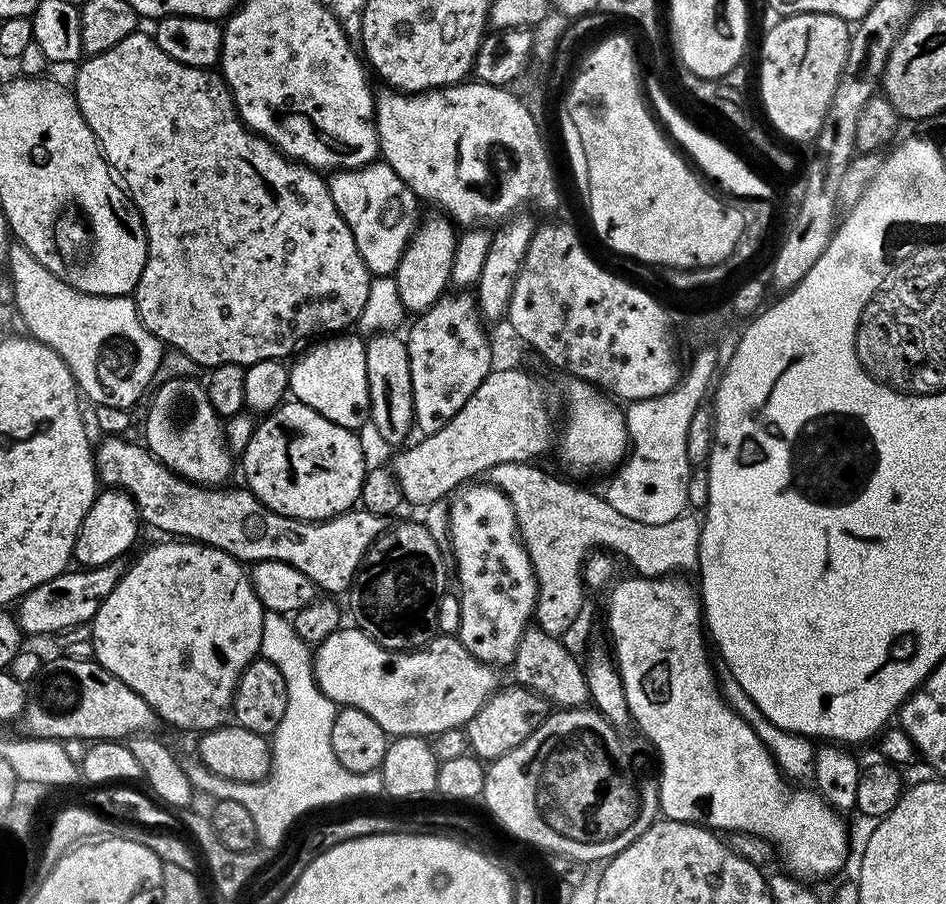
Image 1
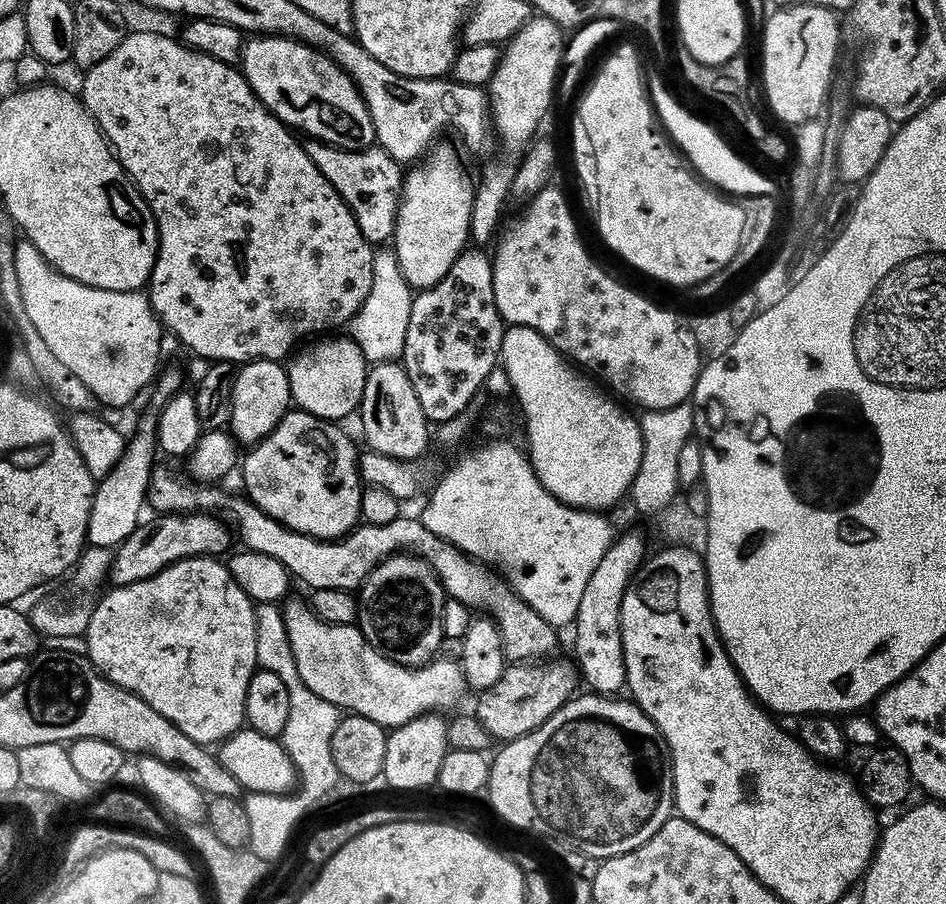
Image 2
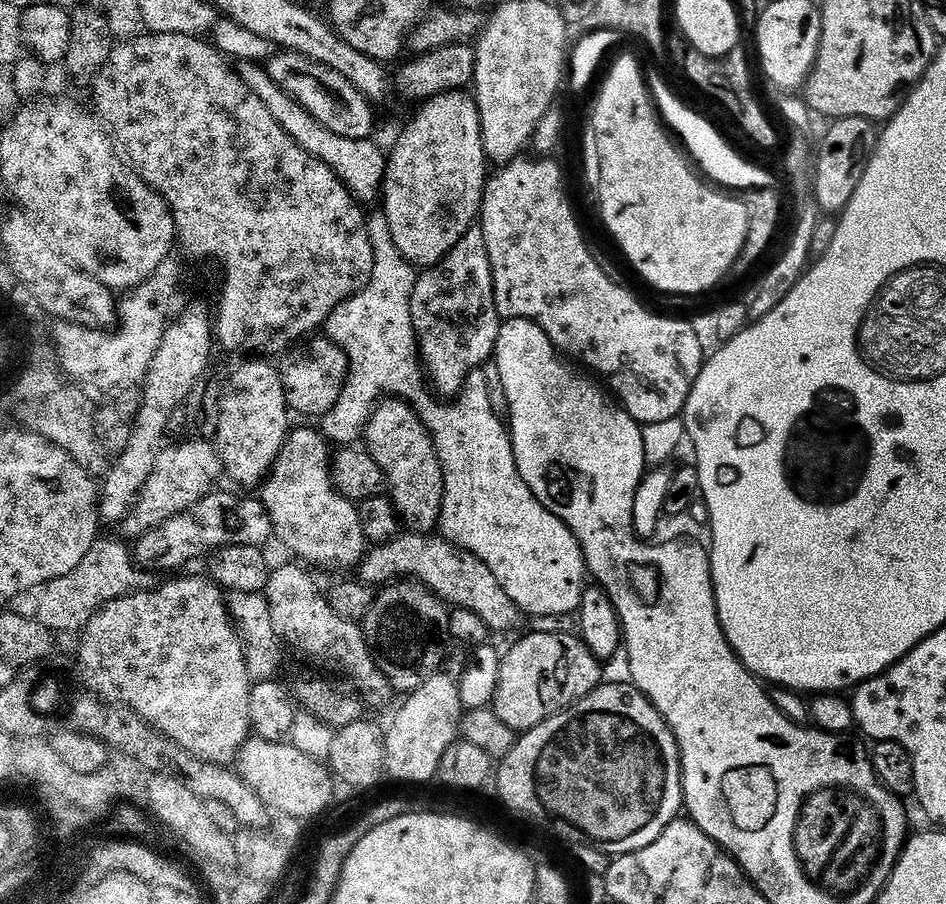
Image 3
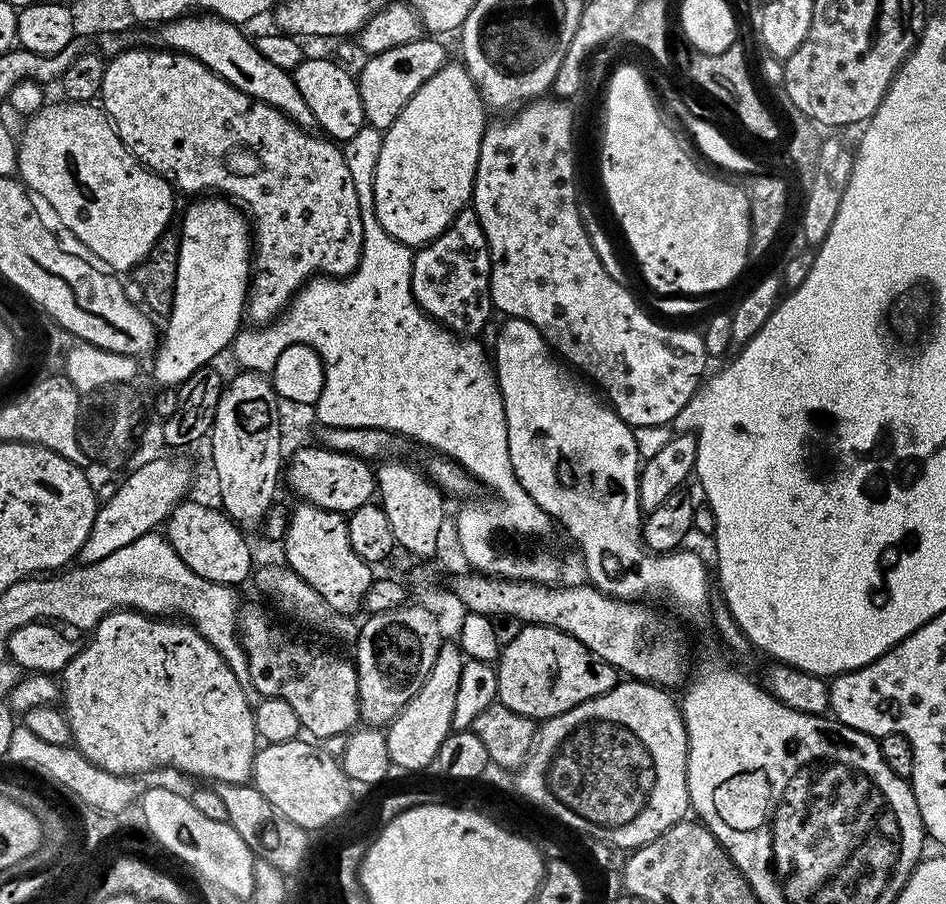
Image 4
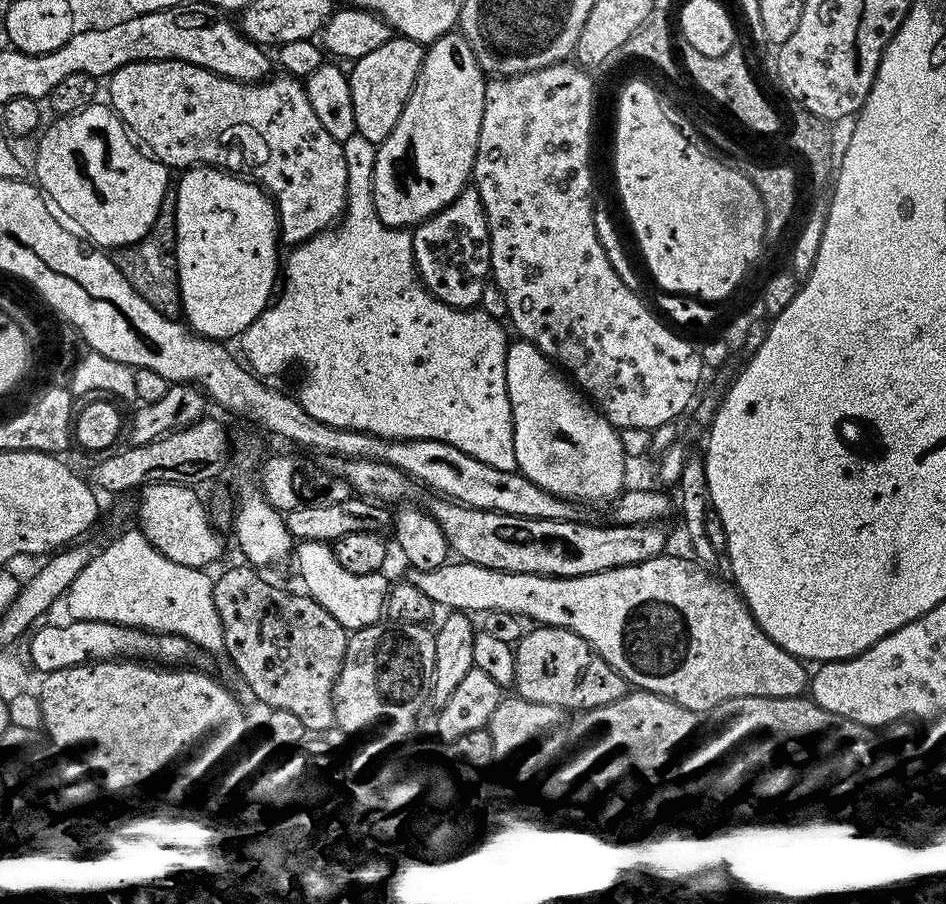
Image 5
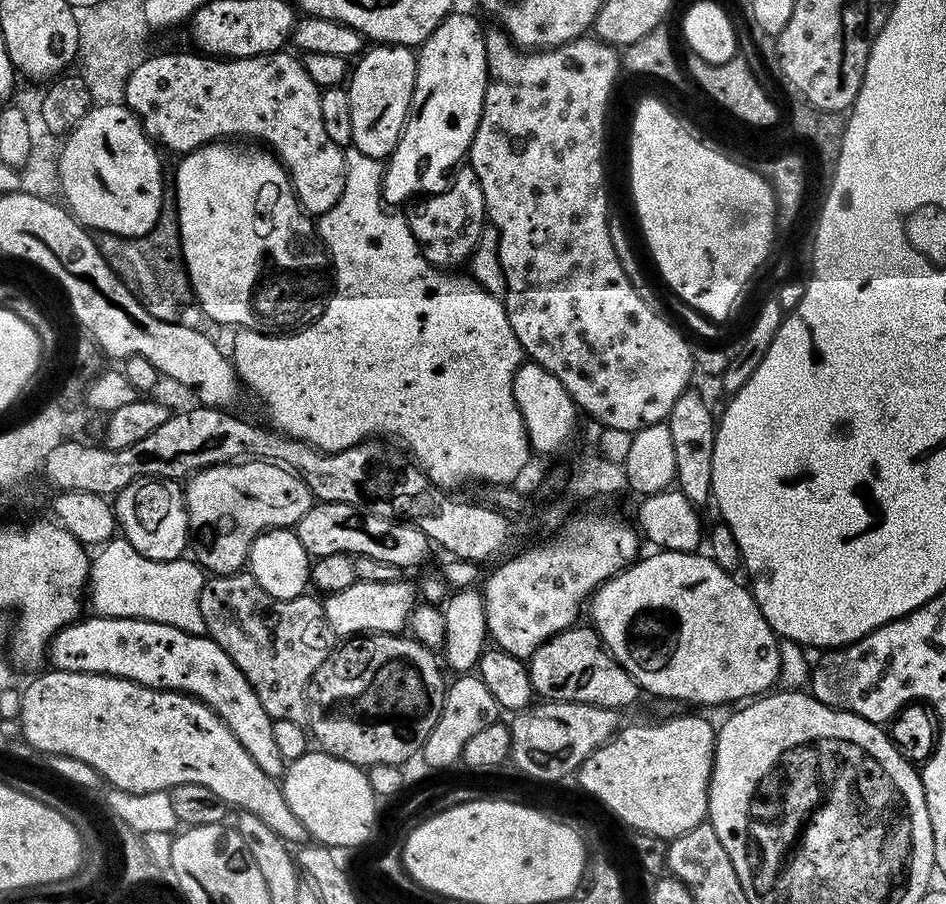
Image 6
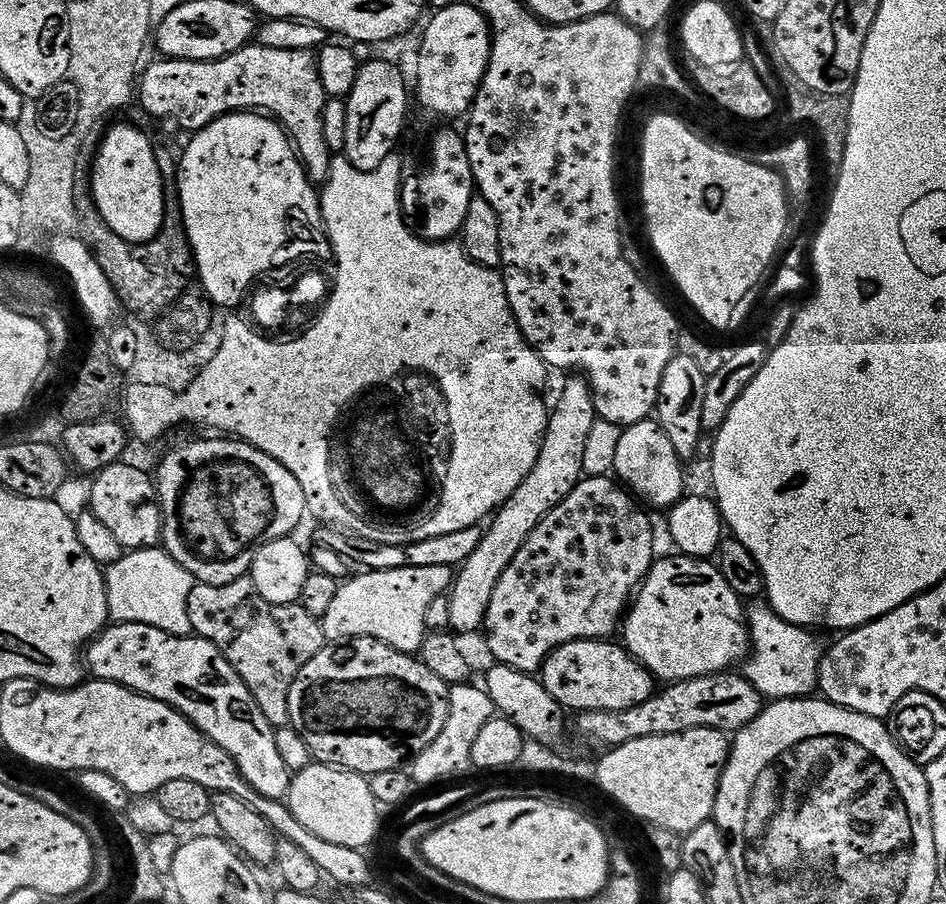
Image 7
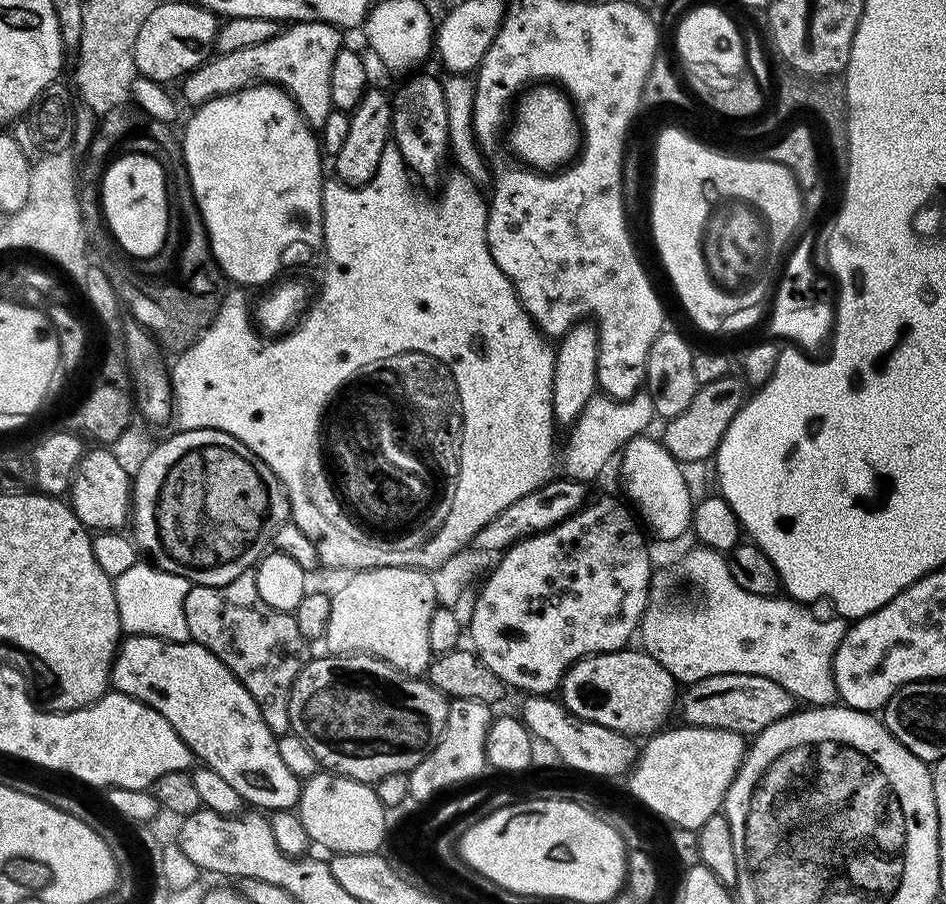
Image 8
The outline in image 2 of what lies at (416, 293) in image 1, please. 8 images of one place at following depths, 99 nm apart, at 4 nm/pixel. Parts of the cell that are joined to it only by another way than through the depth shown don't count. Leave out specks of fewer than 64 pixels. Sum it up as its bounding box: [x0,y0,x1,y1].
[391,143,474,290]

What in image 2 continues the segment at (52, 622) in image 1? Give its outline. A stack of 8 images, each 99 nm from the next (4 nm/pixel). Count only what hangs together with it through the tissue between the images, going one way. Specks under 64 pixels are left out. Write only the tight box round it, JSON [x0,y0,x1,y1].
[110,512,234,585]

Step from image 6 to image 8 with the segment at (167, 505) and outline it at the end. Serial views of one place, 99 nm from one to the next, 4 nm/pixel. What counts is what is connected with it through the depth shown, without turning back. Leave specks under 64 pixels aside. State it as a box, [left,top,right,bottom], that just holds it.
[70,446,132,530]

